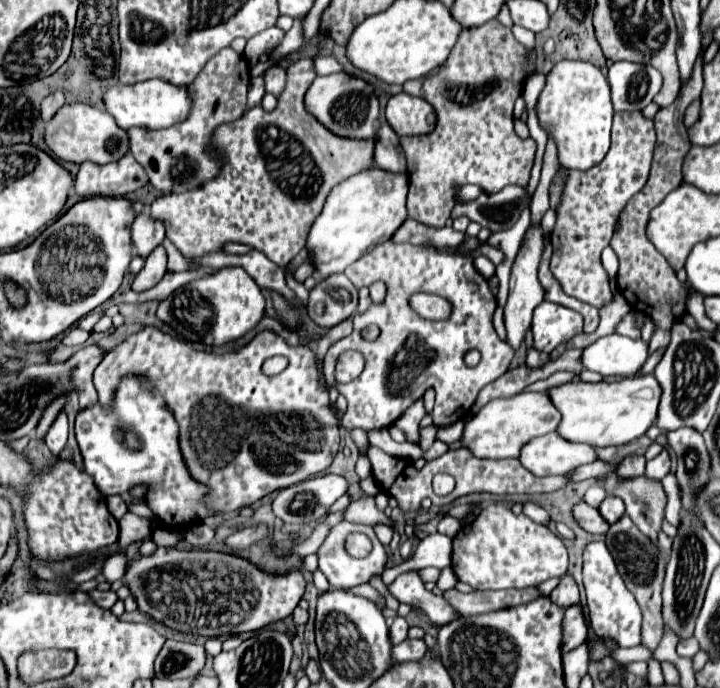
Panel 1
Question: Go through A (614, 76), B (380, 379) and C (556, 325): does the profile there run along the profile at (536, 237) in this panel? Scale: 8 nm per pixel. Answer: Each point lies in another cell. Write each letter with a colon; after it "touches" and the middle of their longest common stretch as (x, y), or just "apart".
A: apart
B: touches (509, 345)
C: touches (533, 312)

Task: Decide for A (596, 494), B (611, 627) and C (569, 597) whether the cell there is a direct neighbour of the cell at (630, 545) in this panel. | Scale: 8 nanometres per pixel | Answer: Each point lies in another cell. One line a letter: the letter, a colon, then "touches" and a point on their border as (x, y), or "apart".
A: apart
B: touches (626, 587)
C: apart

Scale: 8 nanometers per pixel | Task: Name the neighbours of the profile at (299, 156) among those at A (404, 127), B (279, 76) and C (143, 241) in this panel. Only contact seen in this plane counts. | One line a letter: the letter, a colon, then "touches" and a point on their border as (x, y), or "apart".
A: apart
B: touches (285, 84)
C: touches (159, 221)

